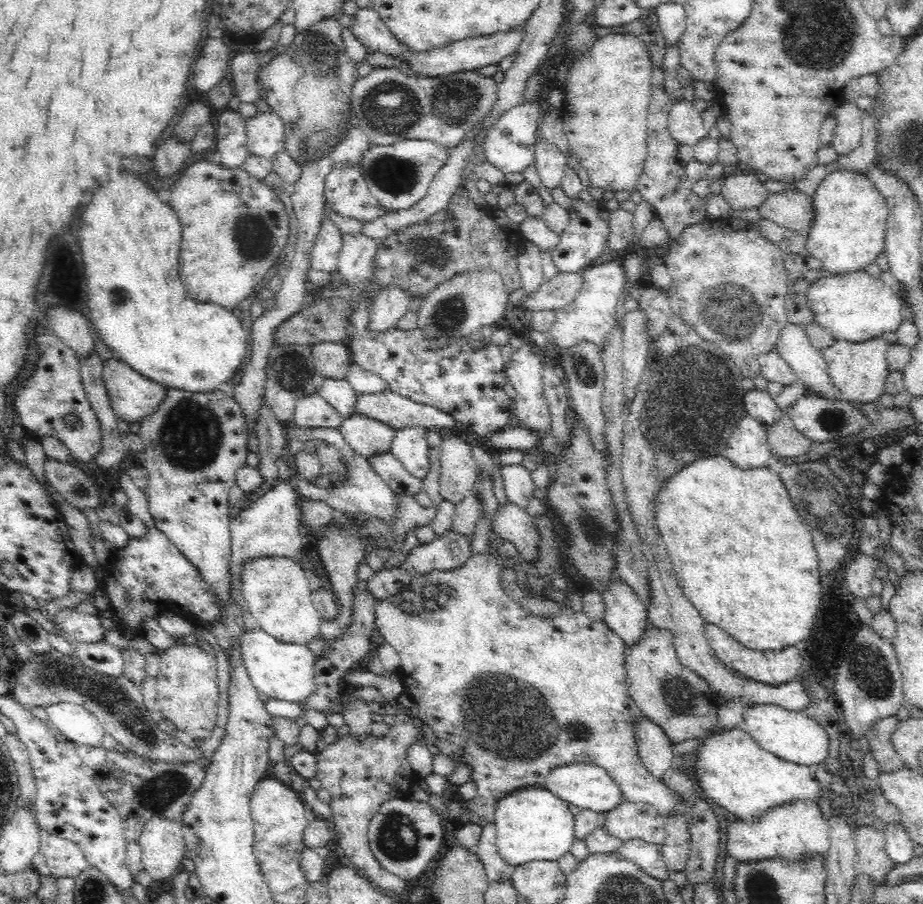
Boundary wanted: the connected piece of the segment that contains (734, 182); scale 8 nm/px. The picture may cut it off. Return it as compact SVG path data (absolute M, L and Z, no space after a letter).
M735 171L722 177L721 195L734 210L757 208L770 192L754 175Z

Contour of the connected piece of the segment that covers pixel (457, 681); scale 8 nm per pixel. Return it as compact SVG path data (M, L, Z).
M492 540L488 542L486 552L476 552L471 556L467 563L460 565L458 568L451 571L432 571L428 575L421 575L420 577L413 577L412 584L409 588L413 591L419 590L427 583L444 583L446 582L452 590L454 590L454 598L450 598L445 603L445 607L438 609L435 613L422 611L417 616L406 614L401 604L394 602L394 598L398 598L398 594L387 594L385 598L378 598L375 600L375 627L382 633L382 638L388 644L391 644L396 652L399 654L401 660L401 668L399 677L403 684L403 692L413 700L417 712L426 723L430 730L434 731L435 740L430 740L431 744L438 747L439 755L442 755L456 766L468 766L470 768L470 778L468 781L476 786L477 796L466 801L466 808L463 808L461 820L463 823L470 823L478 825L480 828L494 822L495 808L497 802L511 792L518 789L527 788L544 788L546 777L556 767L571 765L574 763L584 763L589 765L596 765L608 775L618 785L622 798L628 802L643 802L644 804L653 806L660 814L666 815L670 810L670 806L674 804L674 799L670 795L670 790L664 785L662 781L654 779L648 769L642 764L638 753L637 741L637 726L638 723L644 719L642 711L636 706L634 699L630 696L629 686L627 685L627 670L626 670L626 645L610 627L604 622L596 622L590 620L583 612L574 612L568 602L561 604L558 602L558 614L556 616L534 616L530 614L528 608L520 606L512 596L508 596L505 589L505 582L503 582L504 561L510 561L500 554L500 546L494 546Z

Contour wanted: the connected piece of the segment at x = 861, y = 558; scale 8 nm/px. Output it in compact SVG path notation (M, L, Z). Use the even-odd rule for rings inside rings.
M860 553L846 564L845 581L854 598L867 599L873 595L872 578L874 578L874 561Z

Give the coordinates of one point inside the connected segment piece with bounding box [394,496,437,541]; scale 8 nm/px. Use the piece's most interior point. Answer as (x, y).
(410, 516)

